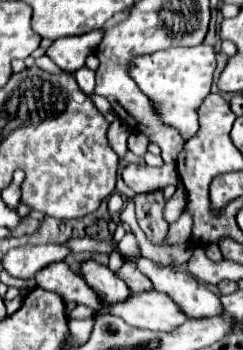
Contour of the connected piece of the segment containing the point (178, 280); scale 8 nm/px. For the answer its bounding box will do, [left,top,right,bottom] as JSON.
[138,259,222,319]

